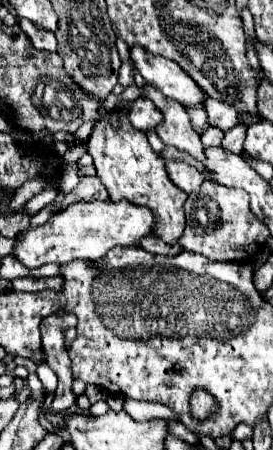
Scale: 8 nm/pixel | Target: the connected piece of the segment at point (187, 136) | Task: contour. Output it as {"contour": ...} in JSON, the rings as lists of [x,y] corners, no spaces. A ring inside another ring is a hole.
{"contour":[[[132,83],[120,95],[110,93],[104,99],[99,113],[100,115],[106,114],[119,102],[131,102],[140,97],[150,99],[158,107],[158,111],[162,111],[162,115],[164,115],[162,125],[158,125],[158,129],[156,129],[158,137],[166,145],[174,145],[174,147],[186,151],[198,163],[204,163],[204,145],[200,141],[200,135],[194,131],[186,109],[178,101],[170,101],[168,97],[162,97],[162,93],[158,93],[158,89],[154,89],[154,85],[150,85],[150,83],[146,83],[144,87],[138,87],[136,83]]]}

